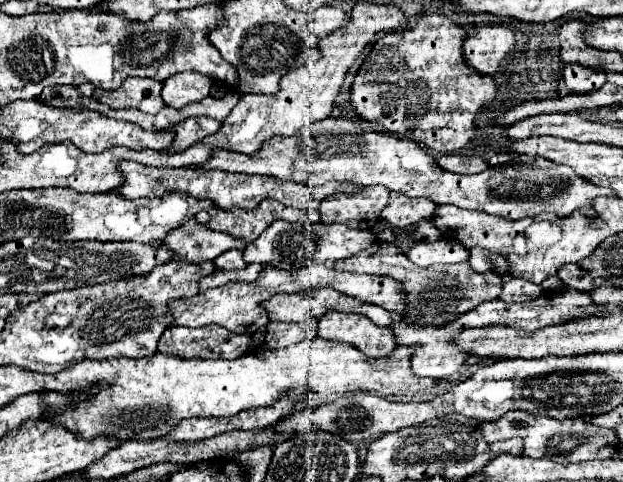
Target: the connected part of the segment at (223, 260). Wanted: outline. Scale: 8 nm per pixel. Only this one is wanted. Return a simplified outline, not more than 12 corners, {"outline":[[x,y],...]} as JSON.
{"outline":[[234,249],[214,259],[222,271],[246,269],[242,251]]}

